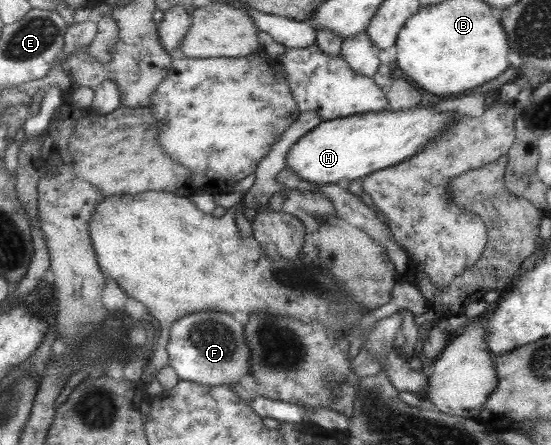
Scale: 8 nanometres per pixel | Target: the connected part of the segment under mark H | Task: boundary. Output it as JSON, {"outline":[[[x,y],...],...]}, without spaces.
{"outline":[[[412,107],[402,111],[356,114],[320,121],[288,148],[285,166],[299,180],[310,184],[345,186],[350,181],[405,161],[416,150],[454,120],[452,112],[436,114],[432,108]]]}

